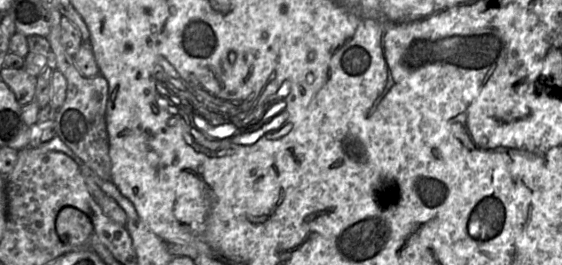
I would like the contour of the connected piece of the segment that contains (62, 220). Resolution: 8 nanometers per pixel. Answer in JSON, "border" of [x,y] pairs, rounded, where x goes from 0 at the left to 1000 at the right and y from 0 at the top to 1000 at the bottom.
{"border":[[[116,781],[101,811],[98,864],[109,913],[142,928],[157,909],[164,875],[164,842],[146,796]]]}

